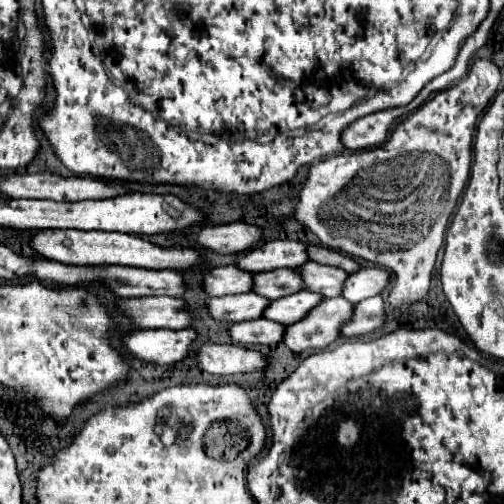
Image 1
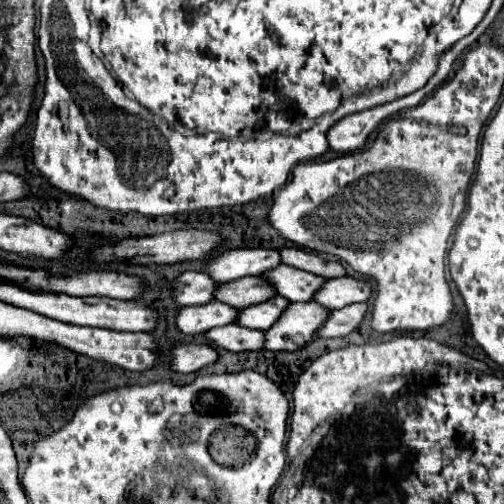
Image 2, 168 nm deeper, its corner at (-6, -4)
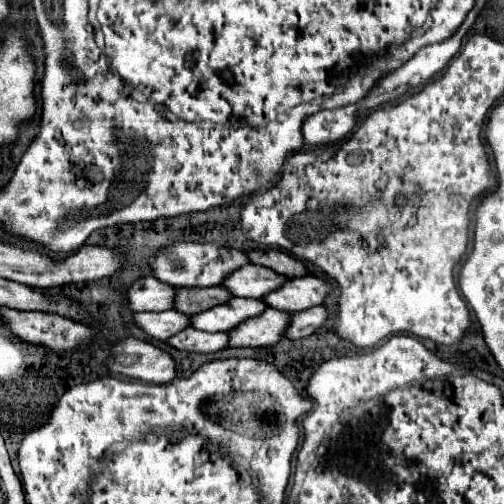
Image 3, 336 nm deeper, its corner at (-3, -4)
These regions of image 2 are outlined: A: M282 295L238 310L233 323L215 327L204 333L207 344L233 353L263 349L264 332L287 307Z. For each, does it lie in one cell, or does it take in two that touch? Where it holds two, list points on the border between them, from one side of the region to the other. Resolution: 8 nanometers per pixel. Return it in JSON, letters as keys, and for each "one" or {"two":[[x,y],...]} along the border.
{"A":{"two":[[233,322],[247,328],[257,328],[263,332]]}}

